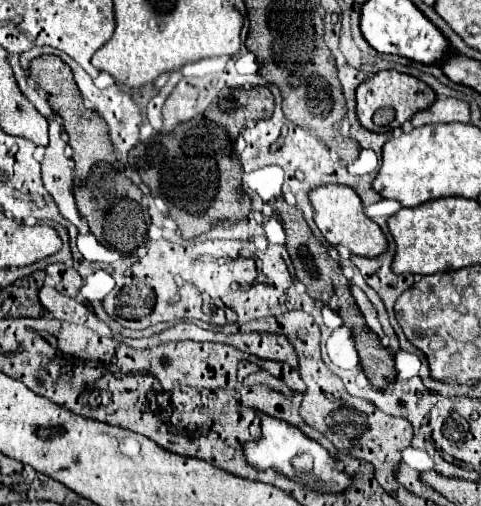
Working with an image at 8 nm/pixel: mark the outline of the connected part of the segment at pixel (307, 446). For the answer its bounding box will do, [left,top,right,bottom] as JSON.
[243,412,353,490]

